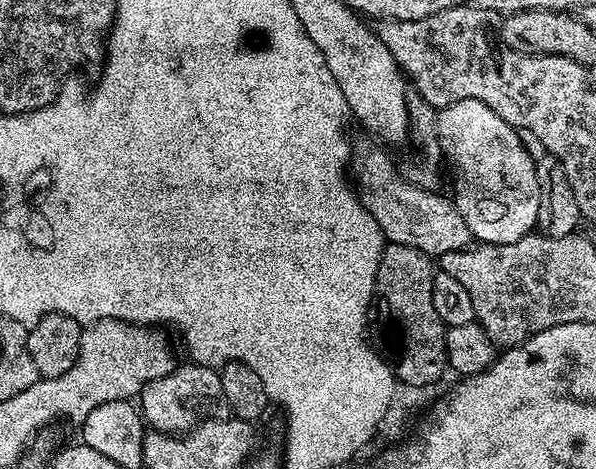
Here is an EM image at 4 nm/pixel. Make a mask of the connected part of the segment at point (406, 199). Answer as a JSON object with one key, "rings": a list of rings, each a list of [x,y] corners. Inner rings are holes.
{"rings":[[[367,140],[360,141],[357,145],[355,142],[351,146],[350,177],[354,182],[357,197],[366,207],[366,211],[370,211],[374,223],[378,223],[378,227],[383,231],[385,238],[394,245],[414,247],[418,251],[427,253],[433,259],[439,259],[442,255],[446,255],[446,251],[469,248],[473,244],[474,238],[470,227],[466,227],[462,215],[456,210],[455,204],[449,198],[447,201],[446,198],[439,197],[439,192],[411,185],[398,168],[397,162],[395,165],[388,158],[389,150],[381,147],[375,140]]]}

